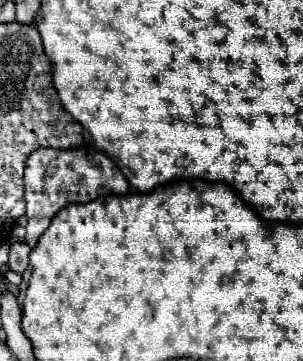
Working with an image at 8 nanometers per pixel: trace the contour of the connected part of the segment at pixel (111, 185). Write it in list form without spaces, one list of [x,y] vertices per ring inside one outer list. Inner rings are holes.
[[[43,147],[31,153],[25,165],[25,201],[27,201],[27,237],[25,243],[35,247],[39,235],[49,227],[51,219],[69,203],[87,203],[103,195],[123,195],[131,187],[119,167],[101,151],[93,147],[53,149]]]

